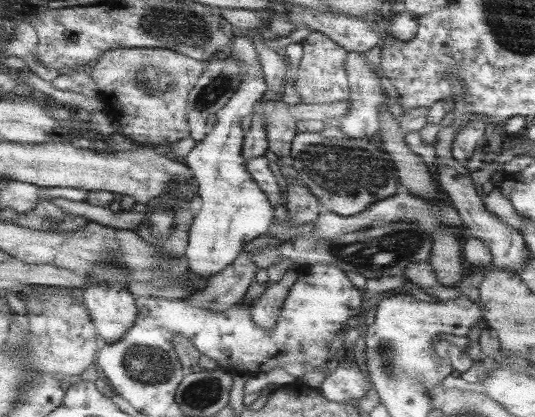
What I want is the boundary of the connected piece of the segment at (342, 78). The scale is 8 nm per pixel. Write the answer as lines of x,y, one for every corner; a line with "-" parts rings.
311,31
303,39
303,53
305,57
297,73
297,91
303,103
315,103
315,105
347,103
351,99
351,81
349,81
349,71
345,71
343,67
343,59
351,57
351,53
329,35
317,31

